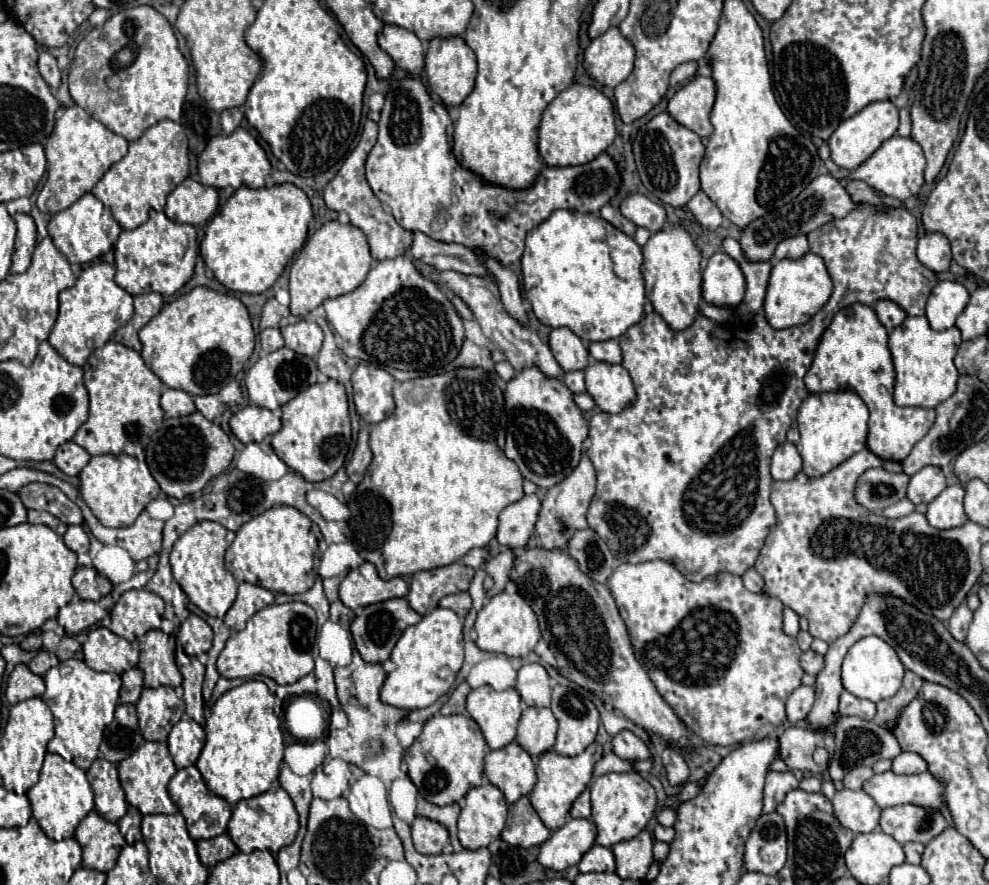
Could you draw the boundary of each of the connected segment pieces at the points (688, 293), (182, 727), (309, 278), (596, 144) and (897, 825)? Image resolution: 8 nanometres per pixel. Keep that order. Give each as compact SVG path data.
M669 227L651 235L643 247L643 277L645 297L653 303L655 311L675 331L683 331L693 325L699 315L701 303L701 253L695 247L691 235L683 227Z
M181 719L179 723L173 725L167 745L169 745L171 757L173 757L177 769L195 765L203 745L205 745L205 731L193 719Z
M329 221L319 227L299 255L291 263L289 273L289 293L291 303L289 309L297 317L305 317L315 307L319 307L325 299L339 297L357 289L371 269L371 253L365 233L353 225L341 225L339 221Z
M573 83L545 109L539 125L539 155L547 167L569 167L593 161L615 139L615 117L609 97L589 85Z
M899 805L881 811L881 831L891 835L895 841L909 843L929 843L937 837L949 823L943 813L935 809L923 809L917 805Z

